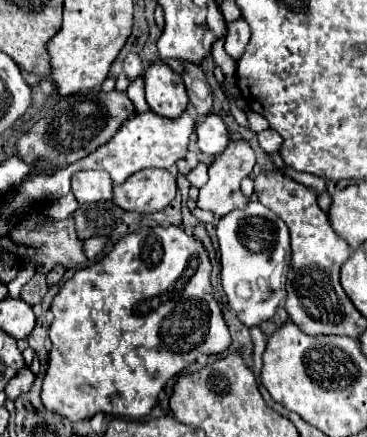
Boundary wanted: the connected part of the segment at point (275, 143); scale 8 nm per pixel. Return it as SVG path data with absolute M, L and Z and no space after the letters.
M266 130L266 132L260 132L258 134L258 142L262 146L262 150L266 150L266 154L274 154L280 150L282 146L282 136L276 132L276 130Z

